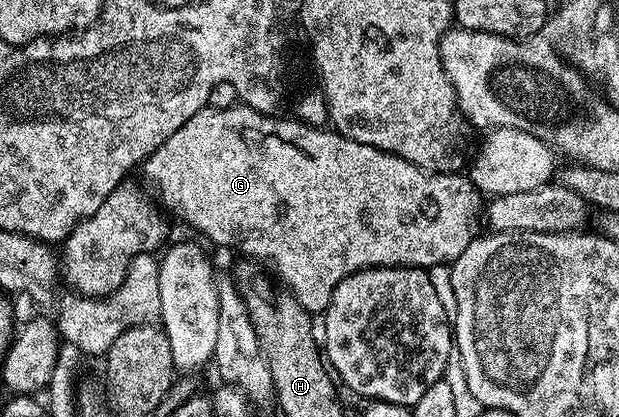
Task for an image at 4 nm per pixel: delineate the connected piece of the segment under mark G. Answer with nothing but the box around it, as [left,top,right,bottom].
[141,105,485,313]

